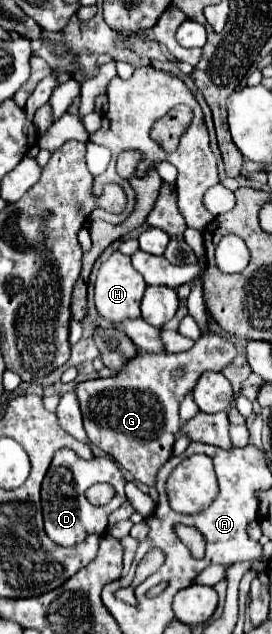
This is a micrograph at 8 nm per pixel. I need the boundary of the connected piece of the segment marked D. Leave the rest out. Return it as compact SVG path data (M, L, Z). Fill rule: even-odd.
M70 448L56 450L52 464L46 472L46 478L42 482L42 510L44 510L44 526L46 526L48 538L60 546L76 546L84 542L86 536L90 534L102 536L108 526L108 514L120 508L122 502L126 500L124 486L126 486L124 474L116 466L116 462L112 462L108 456L96 456L94 460L82 460ZM98 482L108 482L116 490L108 506L92 506L84 496L84 492L92 484L98 484Z

